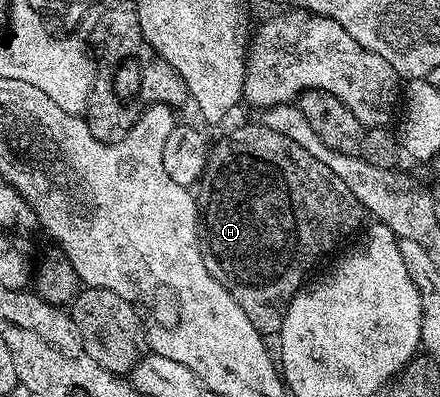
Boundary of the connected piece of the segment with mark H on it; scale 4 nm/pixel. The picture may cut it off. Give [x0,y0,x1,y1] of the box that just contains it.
[196,122,363,338]

